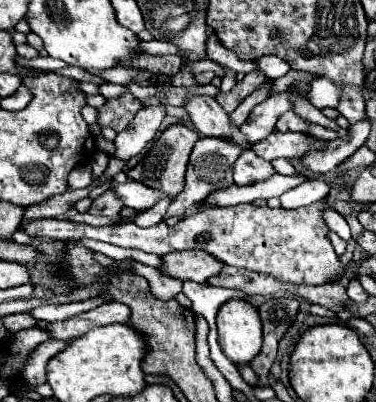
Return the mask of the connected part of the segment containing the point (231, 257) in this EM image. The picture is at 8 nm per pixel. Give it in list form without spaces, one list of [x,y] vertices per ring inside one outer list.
[[[325,199],[309,207],[287,211],[281,207],[271,209],[247,203],[235,207],[207,209],[181,219],[181,223],[173,227],[161,221],[149,229],[137,227],[133,221],[109,227],[91,227],[91,225],[71,223],[65,219],[39,219],[19,225],[19,229],[31,237],[51,237],[57,241],[97,239],[119,247],[141,249],[153,255],[165,255],[179,249],[201,249],[211,253],[225,265],[267,273],[295,285],[323,285],[345,275],[345,267],[341,265],[329,241],[329,231],[323,221],[323,205]]]

